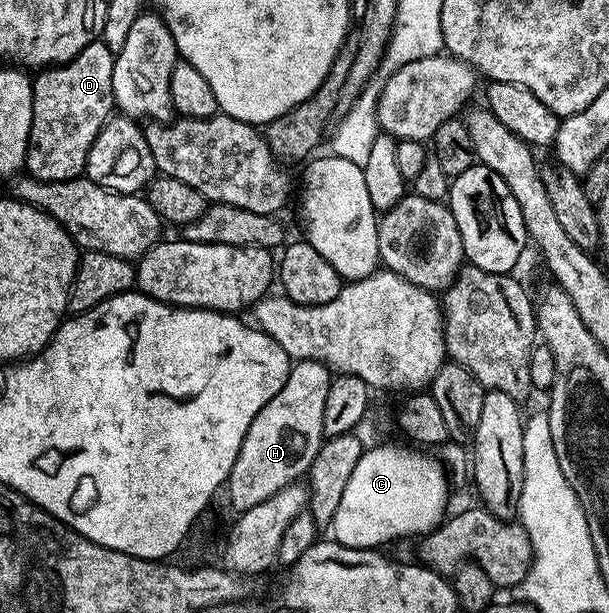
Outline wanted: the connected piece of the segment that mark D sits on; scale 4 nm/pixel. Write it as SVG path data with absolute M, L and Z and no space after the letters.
M101 39L89 43L64 65L47 67L31 86L33 123L27 144L26 172L39 181L72 181L87 167L89 147L116 108L113 95L115 54Z

